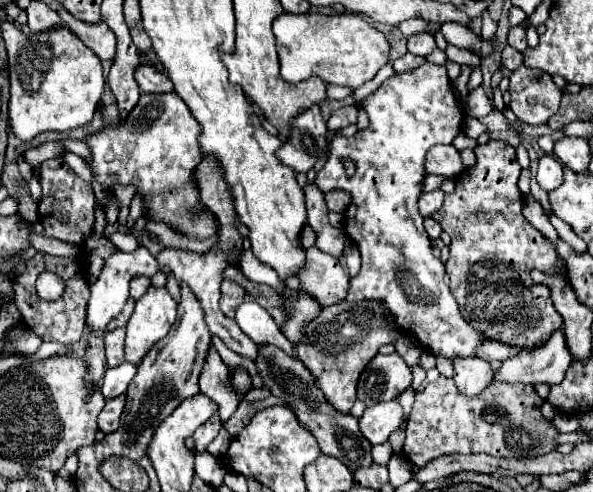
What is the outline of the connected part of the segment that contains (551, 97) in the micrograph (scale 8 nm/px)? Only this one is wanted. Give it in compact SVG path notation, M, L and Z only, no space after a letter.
M521 65L511 73L509 79L509 109L517 115L519 121L529 125L543 125L559 111L563 93L553 83L549 73Z

